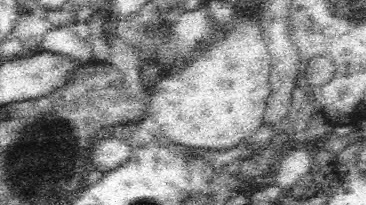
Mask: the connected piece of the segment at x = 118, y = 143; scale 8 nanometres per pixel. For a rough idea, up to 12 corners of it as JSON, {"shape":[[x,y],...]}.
{"shape":[[120,137],[92,147],[92,165],[102,173],[122,165],[131,147]]}

